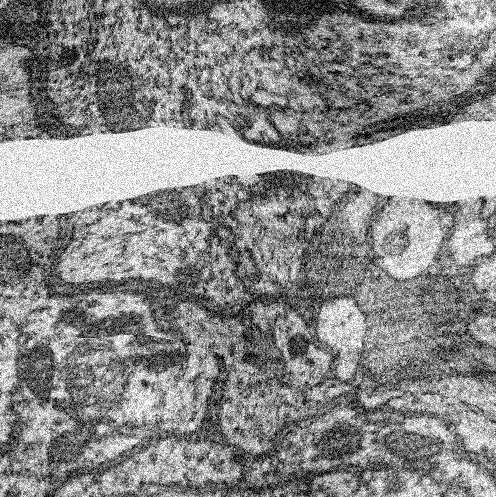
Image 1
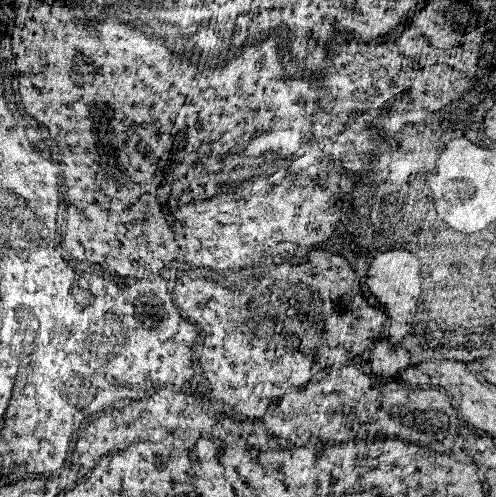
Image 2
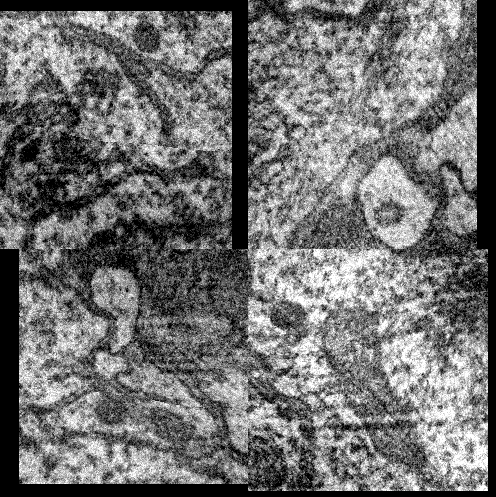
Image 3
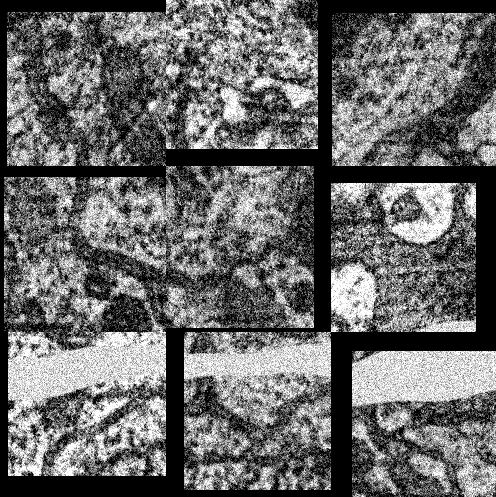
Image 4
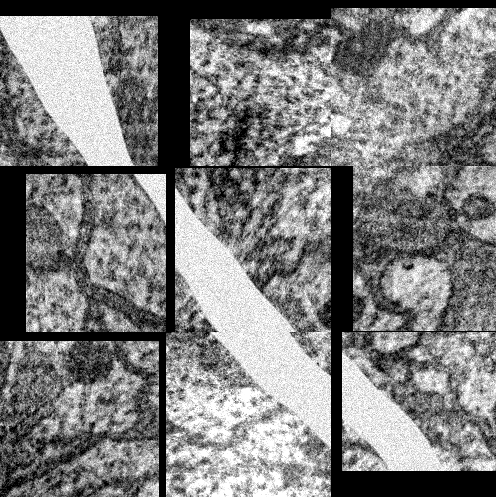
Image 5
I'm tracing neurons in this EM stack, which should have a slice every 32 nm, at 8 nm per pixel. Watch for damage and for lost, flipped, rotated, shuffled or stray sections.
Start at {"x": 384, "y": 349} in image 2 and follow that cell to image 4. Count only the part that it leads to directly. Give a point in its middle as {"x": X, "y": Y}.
{"x": 390, "y": 416}

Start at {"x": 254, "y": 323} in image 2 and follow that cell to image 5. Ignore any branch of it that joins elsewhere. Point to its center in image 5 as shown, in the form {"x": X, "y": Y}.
{"x": 212, "y": 382}

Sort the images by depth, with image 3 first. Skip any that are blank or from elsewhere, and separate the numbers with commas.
3, 1, 4, 5, 2

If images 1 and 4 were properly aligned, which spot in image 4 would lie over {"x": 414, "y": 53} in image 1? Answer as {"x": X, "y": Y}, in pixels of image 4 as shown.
{"x": 414, "y": 46}

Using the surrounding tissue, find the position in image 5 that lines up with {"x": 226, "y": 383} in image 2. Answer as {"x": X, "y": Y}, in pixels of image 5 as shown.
{"x": 182, "y": 414}

